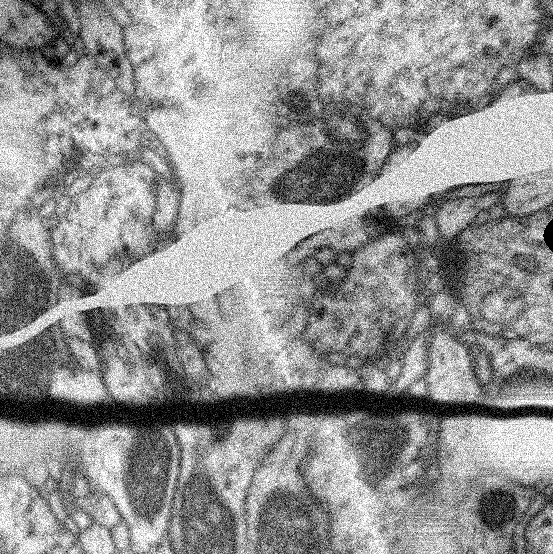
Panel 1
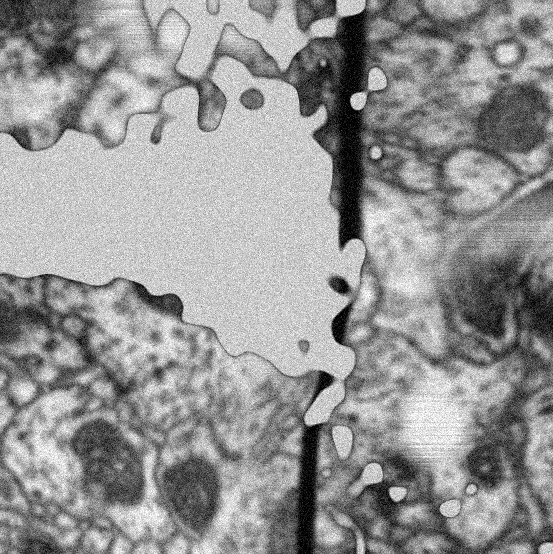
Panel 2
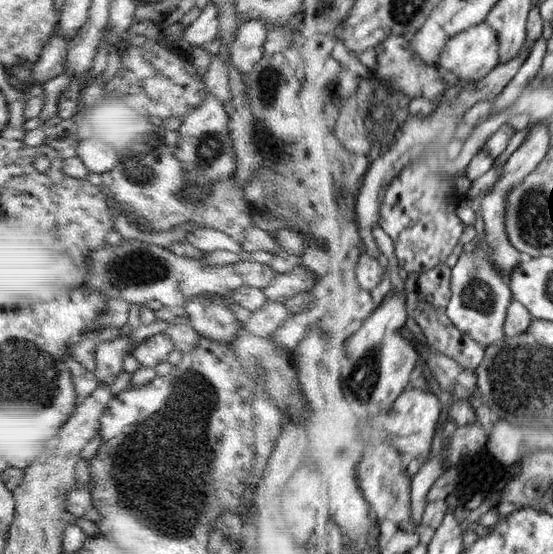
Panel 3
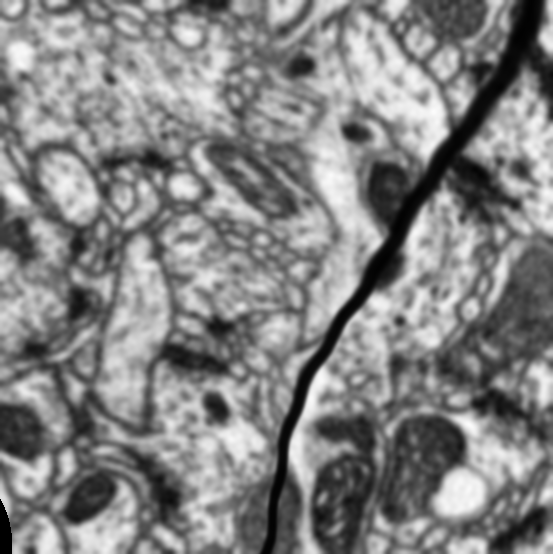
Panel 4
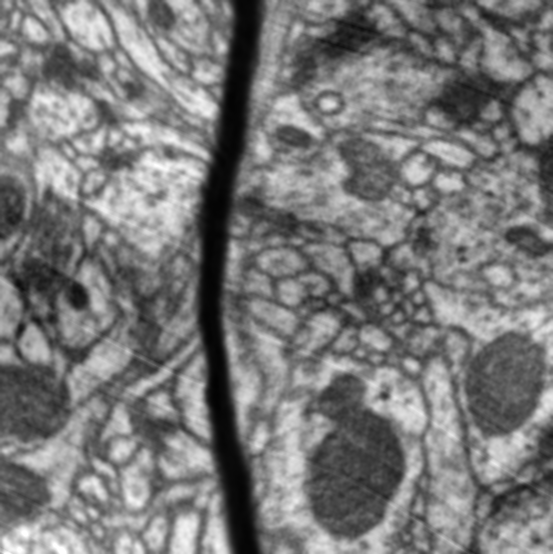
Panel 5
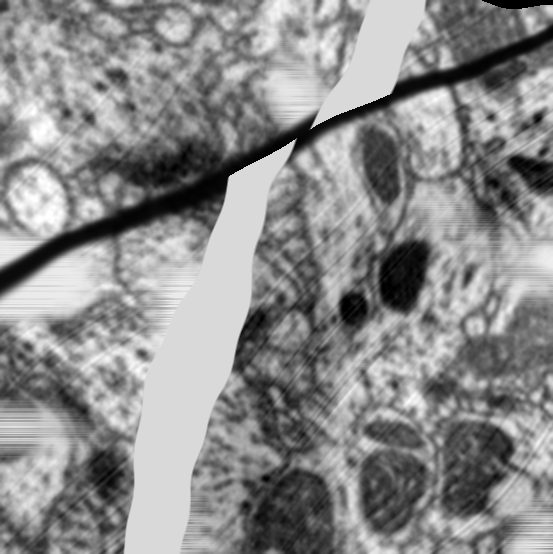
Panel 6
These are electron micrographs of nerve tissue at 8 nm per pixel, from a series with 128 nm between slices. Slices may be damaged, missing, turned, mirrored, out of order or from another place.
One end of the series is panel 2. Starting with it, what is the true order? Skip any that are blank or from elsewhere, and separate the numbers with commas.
2, 6, 4, 1, 5, 3

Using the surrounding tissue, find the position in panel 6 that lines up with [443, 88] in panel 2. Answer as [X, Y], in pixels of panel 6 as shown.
[65, 92]

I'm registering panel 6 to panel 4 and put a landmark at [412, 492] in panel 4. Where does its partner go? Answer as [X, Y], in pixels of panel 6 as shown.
[465, 490]

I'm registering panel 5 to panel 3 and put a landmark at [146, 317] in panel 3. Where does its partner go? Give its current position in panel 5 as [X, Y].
[394, 315]

